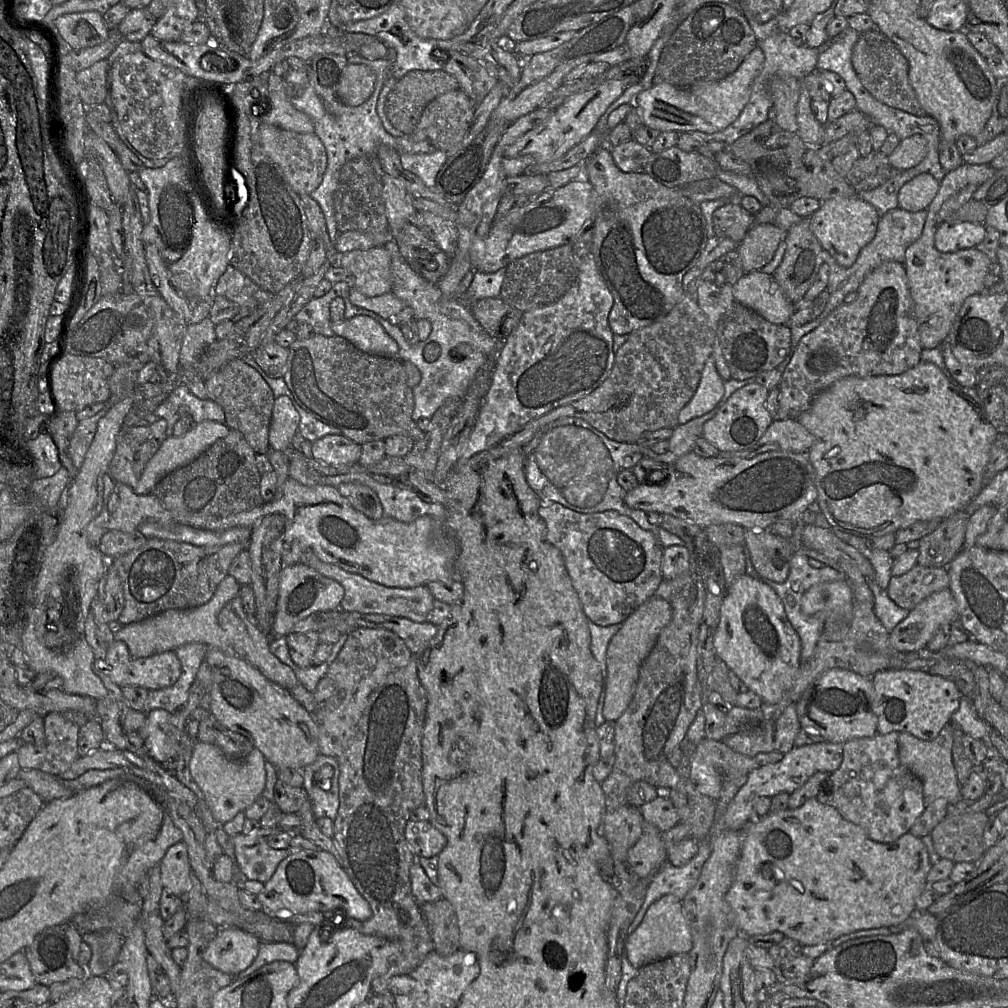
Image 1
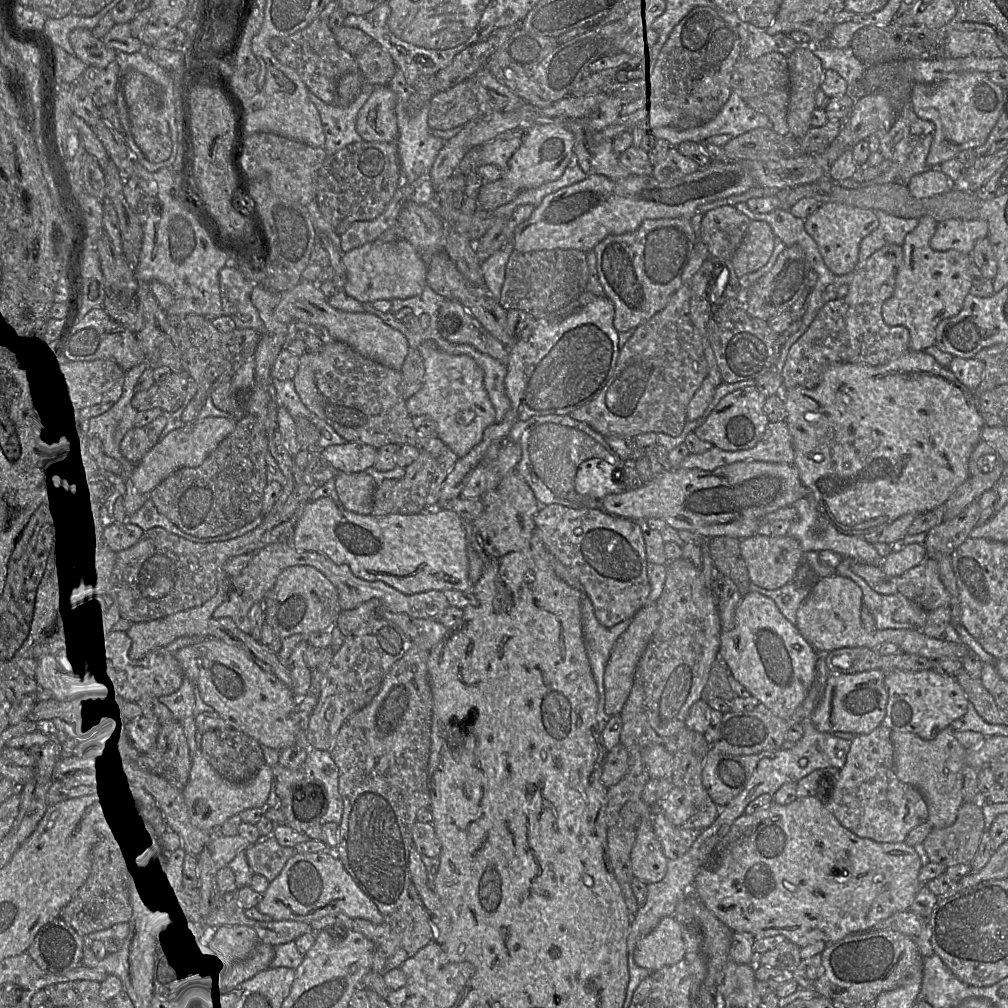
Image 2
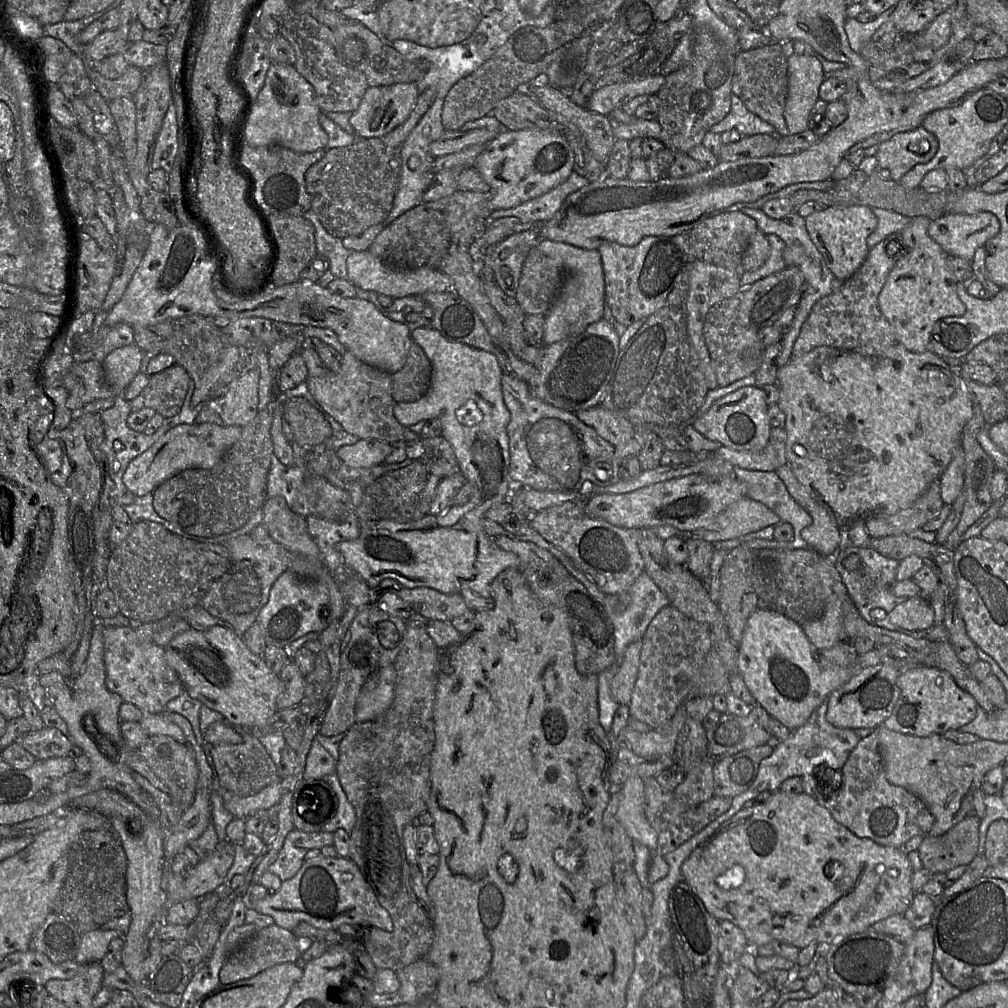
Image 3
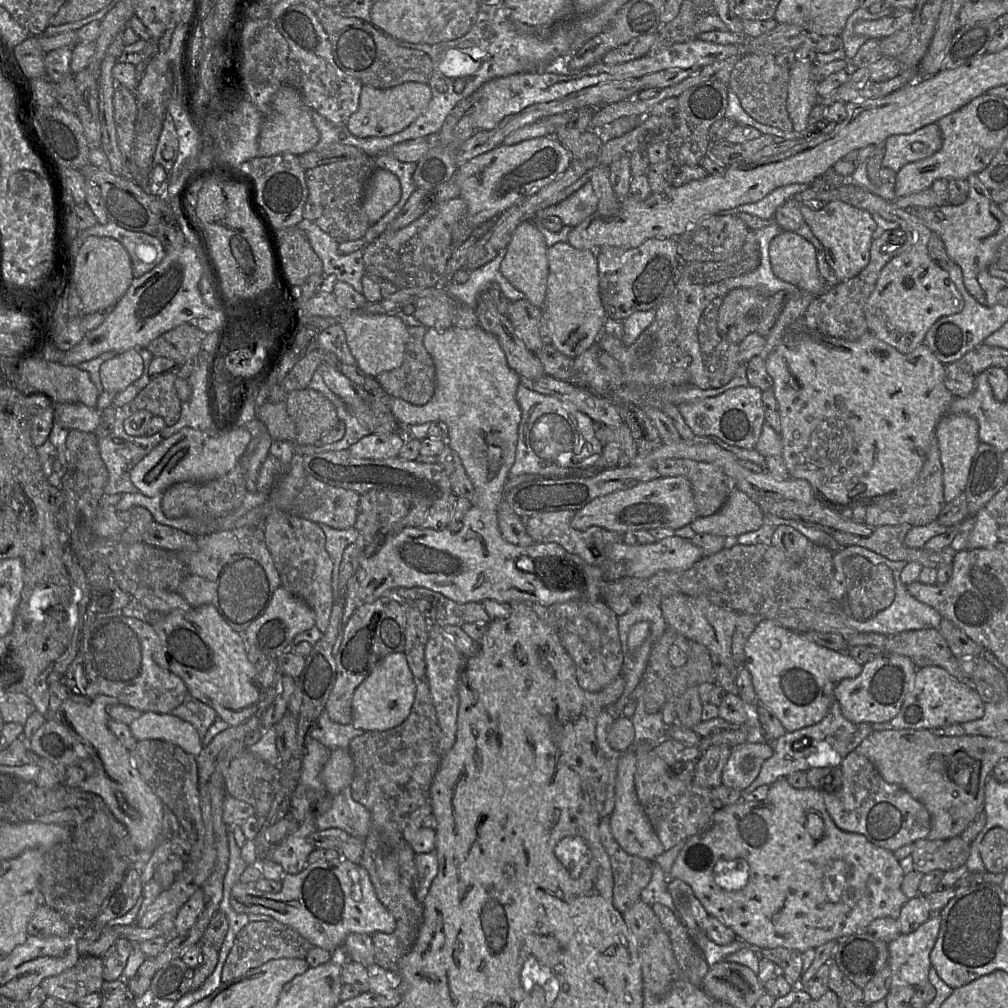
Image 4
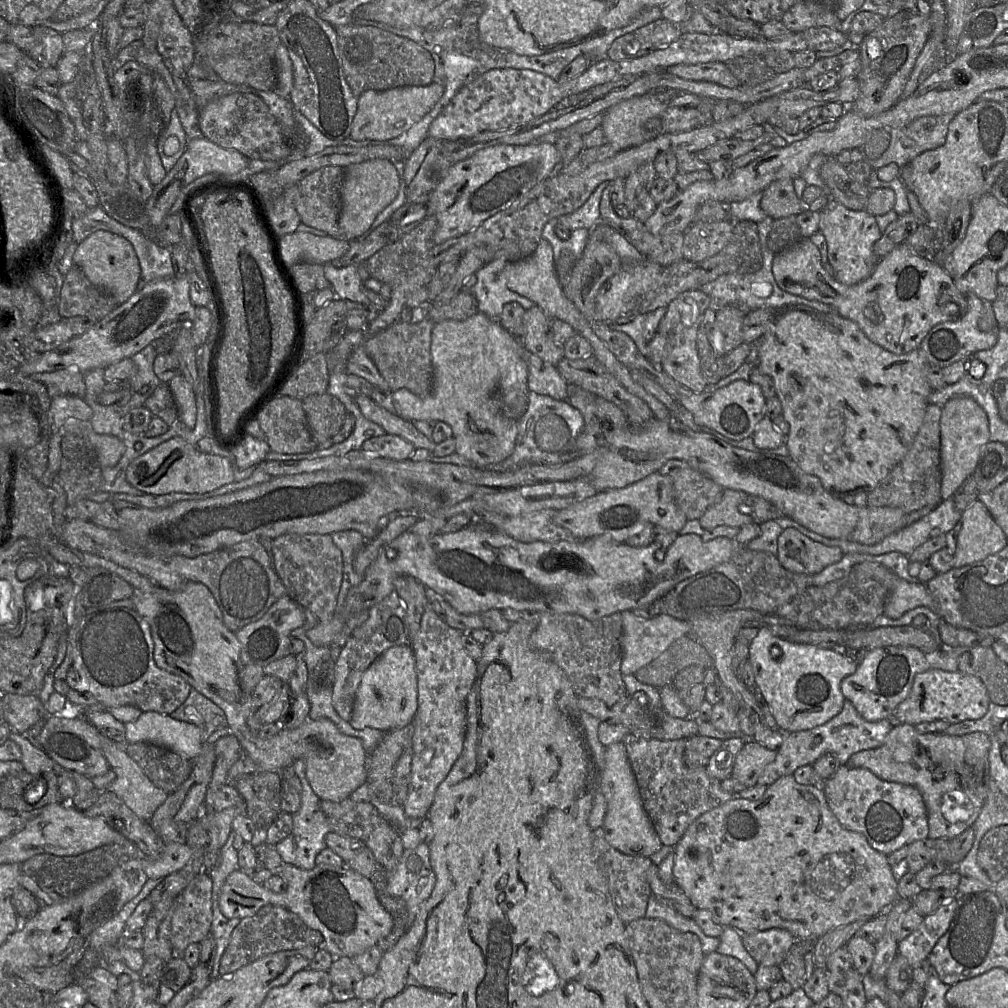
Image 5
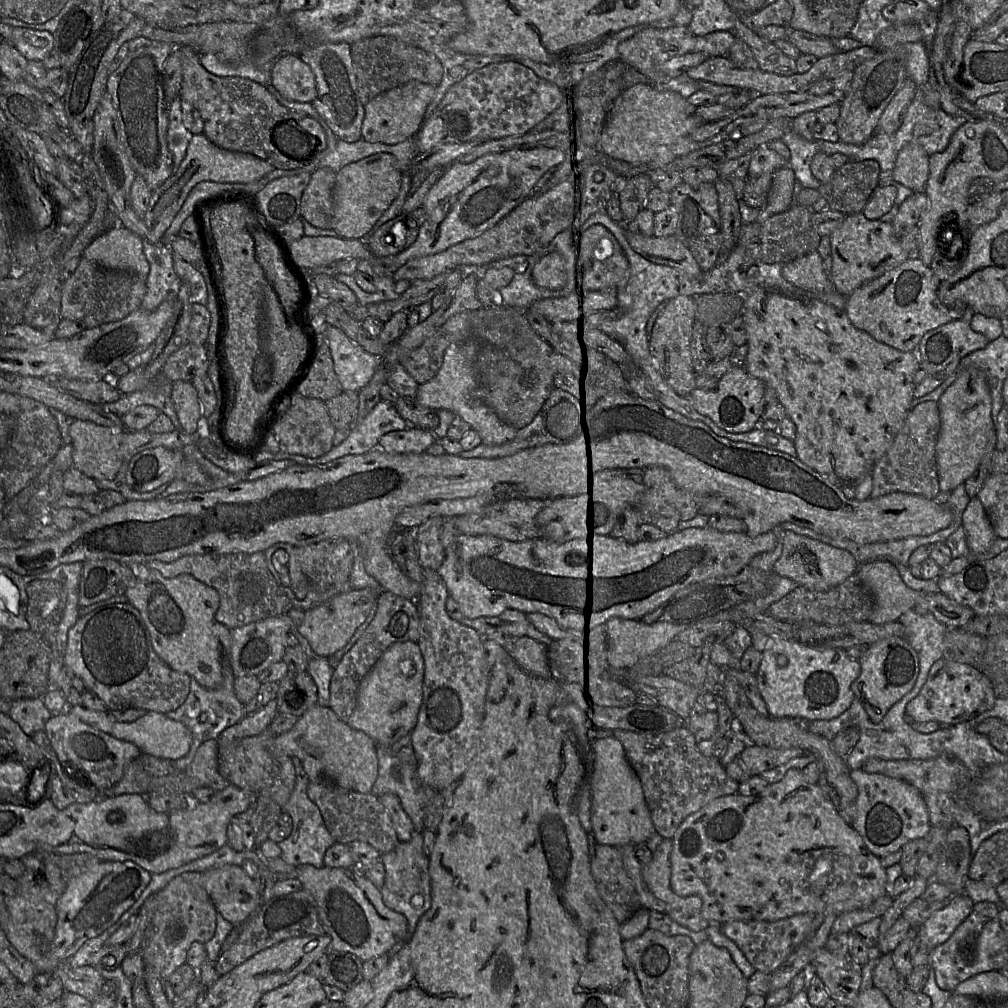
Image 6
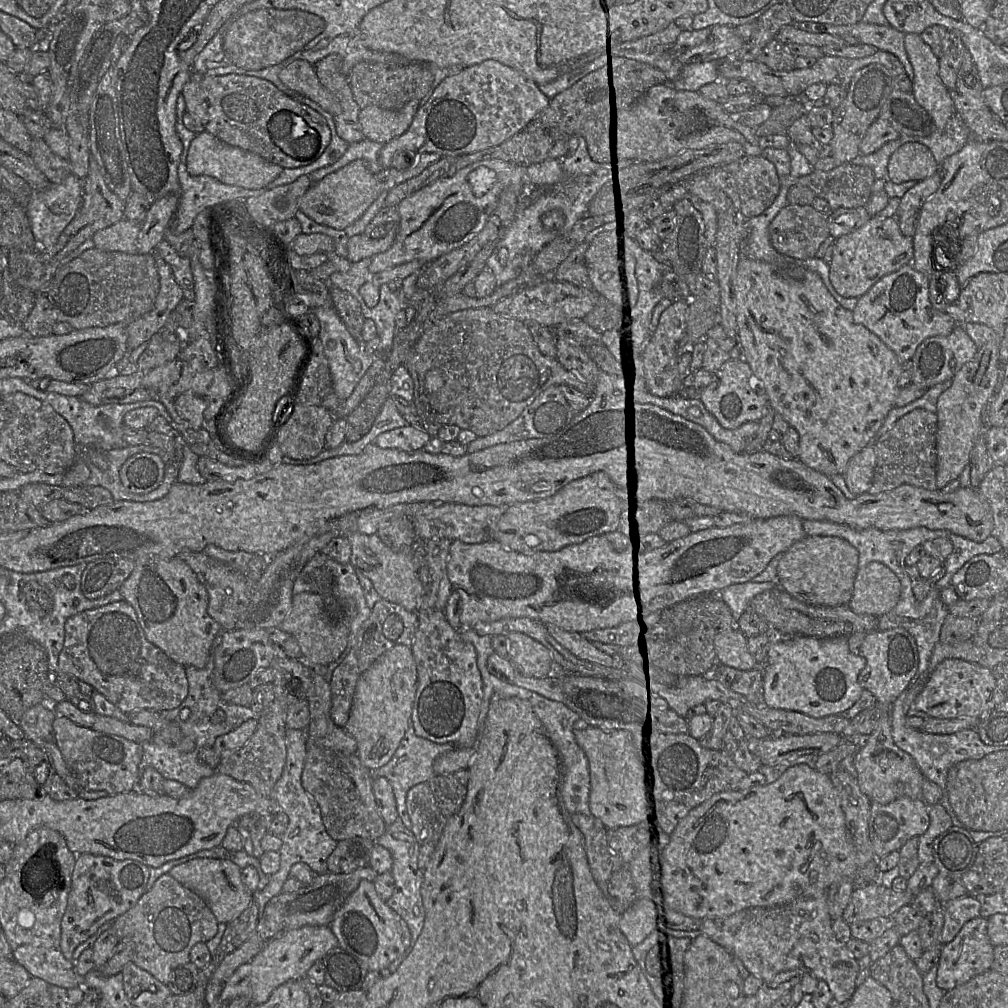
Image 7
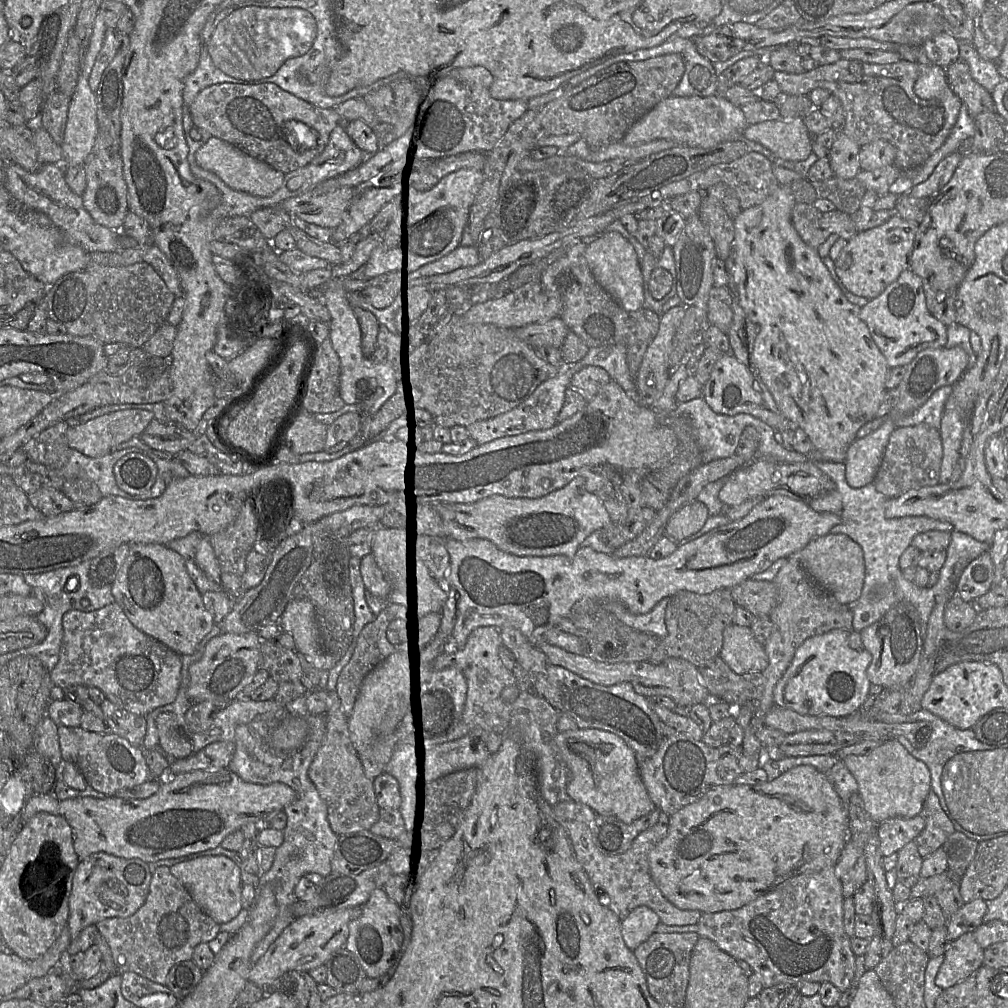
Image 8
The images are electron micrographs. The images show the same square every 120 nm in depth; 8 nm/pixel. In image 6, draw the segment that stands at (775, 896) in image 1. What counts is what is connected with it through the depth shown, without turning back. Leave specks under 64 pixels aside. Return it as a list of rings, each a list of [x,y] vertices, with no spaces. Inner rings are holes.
[[[797,768],[789,769],[782,780],[767,785],[756,795],[743,796],[736,793],[712,800],[699,811],[689,815],[680,824],[672,840],[670,886],[673,892],[679,896],[699,896],[702,900],[701,914],[710,923],[724,924],[733,920],[773,922],[802,913],[840,915],[866,908],[889,892],[886,868],[882,866],[881,859],[867,848],[860,834],[846,823],[822,788],[818,784],[807,782],[802,770]]]

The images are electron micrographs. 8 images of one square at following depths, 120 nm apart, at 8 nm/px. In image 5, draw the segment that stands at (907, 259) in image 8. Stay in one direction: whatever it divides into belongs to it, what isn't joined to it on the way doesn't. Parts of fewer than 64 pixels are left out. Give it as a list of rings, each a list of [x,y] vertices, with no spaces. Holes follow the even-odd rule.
[[[835,201],[820,214],[819,232],[827,242],[828,262],[833,268],[833,278],[845,286],[854,286],[867,279],[880,261],[873,246],[883,233],[879,230],[875,216],[866,210],[850,210]]]

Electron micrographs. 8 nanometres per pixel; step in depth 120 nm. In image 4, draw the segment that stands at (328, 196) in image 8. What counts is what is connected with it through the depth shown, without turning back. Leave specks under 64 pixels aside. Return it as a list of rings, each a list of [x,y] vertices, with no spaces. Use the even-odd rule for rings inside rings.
[[[375,169],[367,180],[363,208],[371,224],[380,220],[401,197],[398,177],[385,169]]]

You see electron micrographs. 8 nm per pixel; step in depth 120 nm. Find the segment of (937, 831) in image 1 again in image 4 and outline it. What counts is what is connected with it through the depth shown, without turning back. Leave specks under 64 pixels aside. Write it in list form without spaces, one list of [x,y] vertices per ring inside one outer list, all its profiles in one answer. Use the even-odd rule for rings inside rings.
[[[955,836],[941,840],[917,840],[910,856],[914,870],[926,874],[933,870],[956,870],[966,864],[969,854],[970,844],[961,836]]]

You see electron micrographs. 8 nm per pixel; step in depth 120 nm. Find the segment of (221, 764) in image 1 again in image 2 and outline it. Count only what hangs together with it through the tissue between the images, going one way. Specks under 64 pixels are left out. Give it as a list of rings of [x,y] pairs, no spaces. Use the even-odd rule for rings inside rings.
[[[199,748],[193,756],[189,781],[182,792],[192,824],[201,830],[211,832],[221,828],[228,819],[247,809],[265,807],[272,785],[273,773],[269,765],[264,764],[251,780],[233,783],[213,768]]]

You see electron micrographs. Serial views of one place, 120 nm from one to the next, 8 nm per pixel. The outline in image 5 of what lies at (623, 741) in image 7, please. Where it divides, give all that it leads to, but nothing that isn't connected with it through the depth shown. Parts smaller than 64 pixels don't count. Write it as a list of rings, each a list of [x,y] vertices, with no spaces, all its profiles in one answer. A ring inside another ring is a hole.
[[[623,742],[606,747],[605,765],[599,774],[599,788],[607,803],[602,825],[607,842],[626,855],[650,857],[659,851],[662,843],[644,809],[637,780]]]

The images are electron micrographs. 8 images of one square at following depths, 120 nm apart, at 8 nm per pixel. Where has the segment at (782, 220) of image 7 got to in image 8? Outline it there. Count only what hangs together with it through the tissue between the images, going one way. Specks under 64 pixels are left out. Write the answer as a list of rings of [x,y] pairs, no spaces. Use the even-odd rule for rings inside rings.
[[[796,203],[791,220],[801,239],[815,249],[831,234],[850,240],[858,233],[851,215],[837,209],[821,212],[813,204]]]

